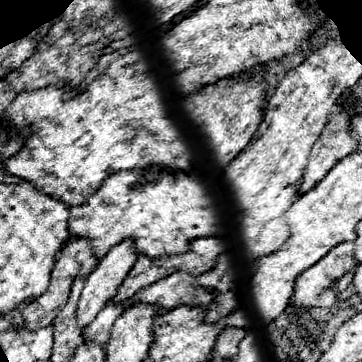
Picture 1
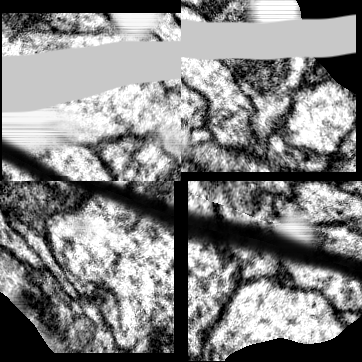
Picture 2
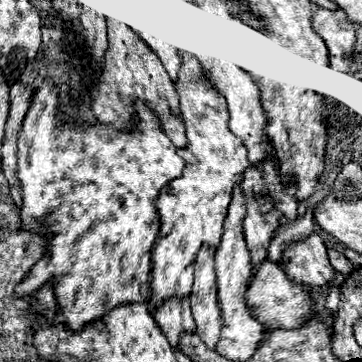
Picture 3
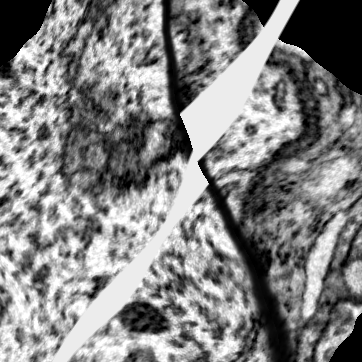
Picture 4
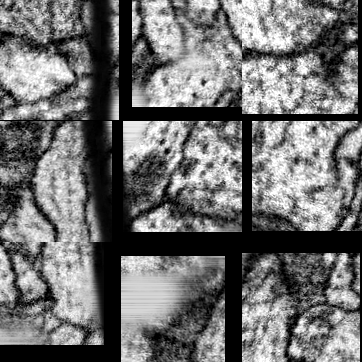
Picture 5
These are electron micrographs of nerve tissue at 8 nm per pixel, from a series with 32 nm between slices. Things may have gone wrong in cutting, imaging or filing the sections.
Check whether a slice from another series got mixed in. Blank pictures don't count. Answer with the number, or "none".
4

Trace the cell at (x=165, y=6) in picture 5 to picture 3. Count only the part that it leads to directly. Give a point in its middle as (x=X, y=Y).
(x=207, y=322)

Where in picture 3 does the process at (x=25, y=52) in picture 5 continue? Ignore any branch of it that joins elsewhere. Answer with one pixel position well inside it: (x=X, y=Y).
(x=357, y=225)

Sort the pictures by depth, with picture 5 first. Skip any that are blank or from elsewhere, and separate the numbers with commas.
5, 2, 1, 3

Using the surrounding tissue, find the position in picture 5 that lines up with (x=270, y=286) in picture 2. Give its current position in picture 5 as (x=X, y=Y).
(x=234, y=26)

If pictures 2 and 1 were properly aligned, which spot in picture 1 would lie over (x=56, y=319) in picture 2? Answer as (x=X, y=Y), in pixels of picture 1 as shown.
(x=89, y=28)

